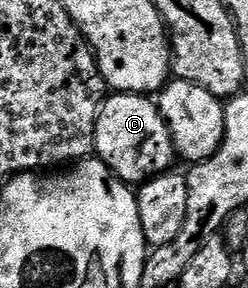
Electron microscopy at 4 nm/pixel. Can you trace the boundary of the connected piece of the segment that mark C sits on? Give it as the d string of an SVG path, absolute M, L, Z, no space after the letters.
M112 93L105 98L96 119L95 154L129 185L143 185L155 175L173 170L178 156L172 134L159 106L146 95Z

